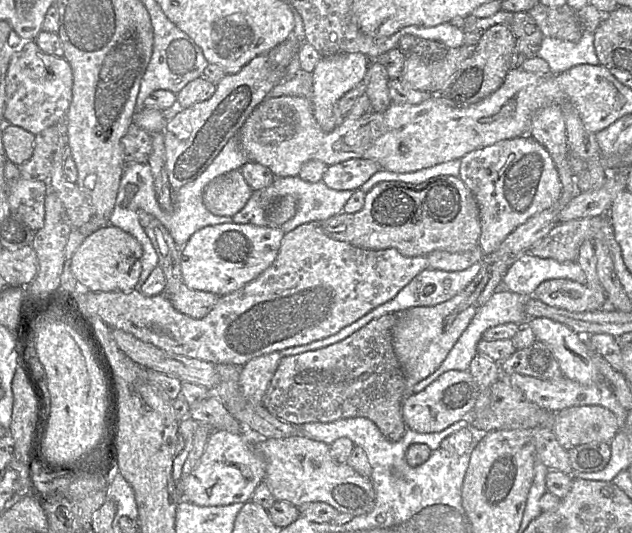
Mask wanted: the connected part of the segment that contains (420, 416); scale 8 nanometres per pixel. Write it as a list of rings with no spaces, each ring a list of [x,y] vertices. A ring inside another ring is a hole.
[[[447,371],[420,393],[408,394],[401,414],[407,428],[419,433],[435,433],[468,418],[474,409],[478,388],[469,371]]]

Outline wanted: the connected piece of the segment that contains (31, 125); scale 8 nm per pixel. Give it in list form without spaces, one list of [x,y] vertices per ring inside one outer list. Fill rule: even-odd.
[[[34,40],[22,41],[7,70],[5,124],[37,135],[49,126],[64,123],[72,99],[72,86],[72,69],[64,57],[44,53]]]

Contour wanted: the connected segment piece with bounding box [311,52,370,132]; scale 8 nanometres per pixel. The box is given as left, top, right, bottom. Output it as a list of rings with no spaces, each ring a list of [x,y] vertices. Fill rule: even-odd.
[[[359,52],[321,57],[318,61],[312,72],[311,103],[314,117],[323,131],[331,132],[340,123],[337,101],[353,88],[361,87],[369,65],[370,58]]]

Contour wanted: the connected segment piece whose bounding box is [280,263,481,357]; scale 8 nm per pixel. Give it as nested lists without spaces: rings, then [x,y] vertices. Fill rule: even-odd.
[[[475,263],[474,265],[472,265],[467,269],[457,272],[425,269],[421,271],[419,274],[417,274],[406,286],[404,286],[394,298],[374,308],[373,310],[365,314],[363,317],[358,319],[357,321],[353,322],[352,324],[340,330],[338,333],[330,337],[327,337],[325,339],[314,341],[307,345],[296,346],[282,350],[280,351],[280,354],[282,355],[282,357],[296,356],[306,352],[326,348],[330,345],[336,344],[346,339],[347,337],[349,337],[350,335],[352,335],[353,333],[364,327],[365,325],[367,325],[370,321],[377,319],[385,314],[397,313],[413,307],[431,307],[446,302],[451,298],[453,298],[454,296],[456,296],[457,294],[459,294],[460,292],[462,292],[480,272],[480,269],[481,269],[480,263]]]

